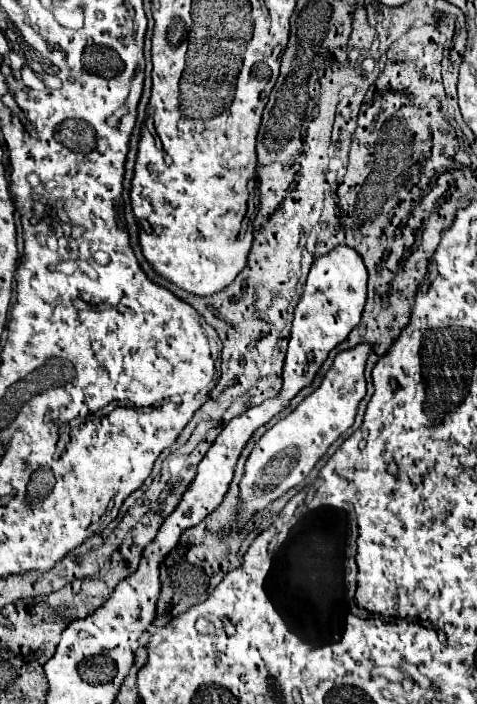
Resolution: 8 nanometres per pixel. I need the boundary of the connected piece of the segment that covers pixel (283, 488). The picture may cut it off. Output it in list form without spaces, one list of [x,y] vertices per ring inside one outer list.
[[[361,343],[351,347],[349,351],[341,351],[335,357],[335,363],[323,377],[317,391],[307,395],[299,407],[289,413],[285,419],[277,421],[255,445],[247,463],[245,475],[239,483],[241,487],[241,501],[243,513],[239,523],[243,525],[255,511],[267,507],[273,499],[287,493],[291,487],[299,485],[315,463],[327,453],[329,445],[339,439],[355,421],[357,407],[365,397],[365,383],[363,383],[363,369],[371,355],[369,343]]]

